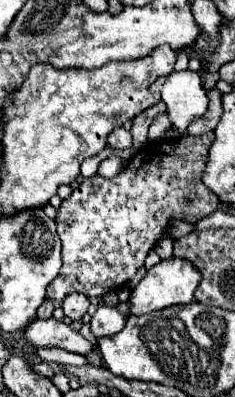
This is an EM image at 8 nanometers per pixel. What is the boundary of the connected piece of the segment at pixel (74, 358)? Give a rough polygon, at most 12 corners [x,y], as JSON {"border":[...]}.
{"border":[[57,347],[35,349],[35,359],[85,365],[87,357]]}

